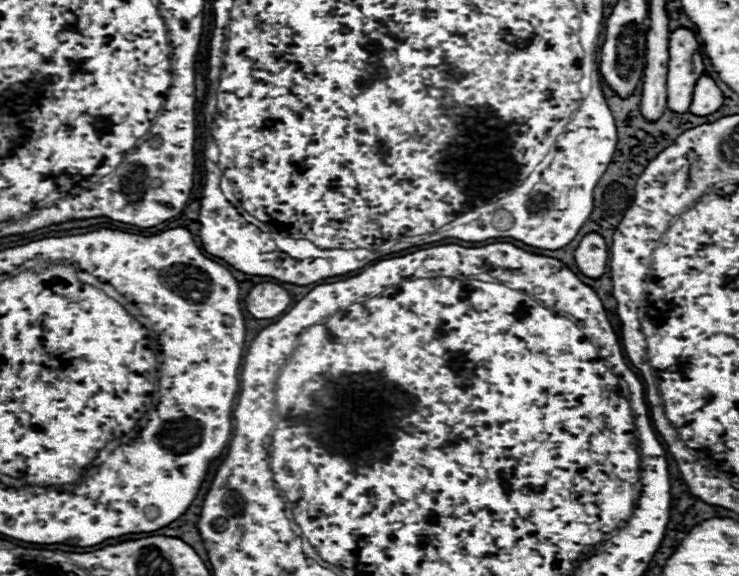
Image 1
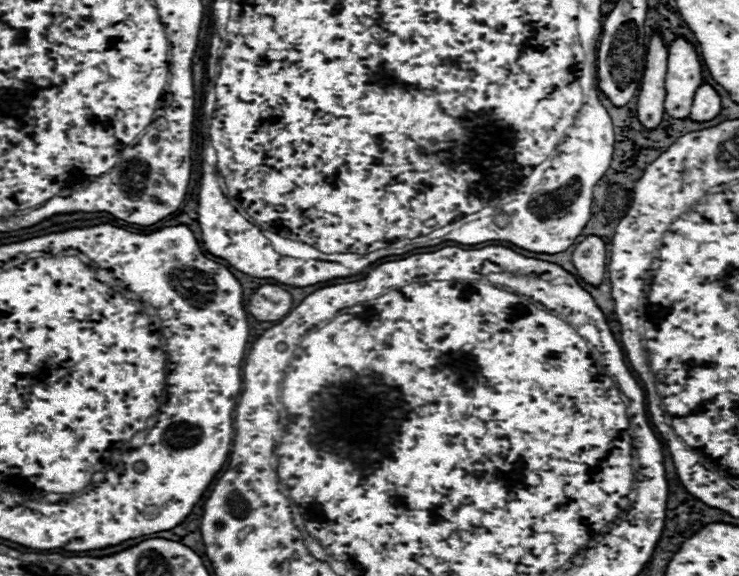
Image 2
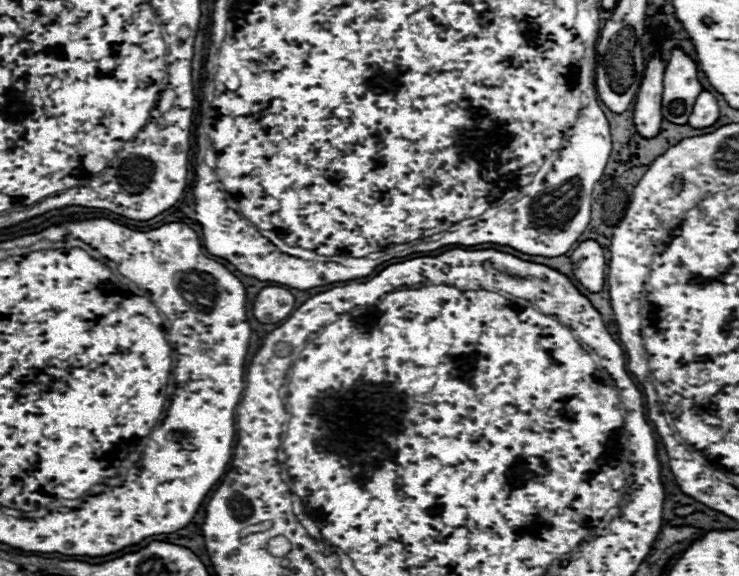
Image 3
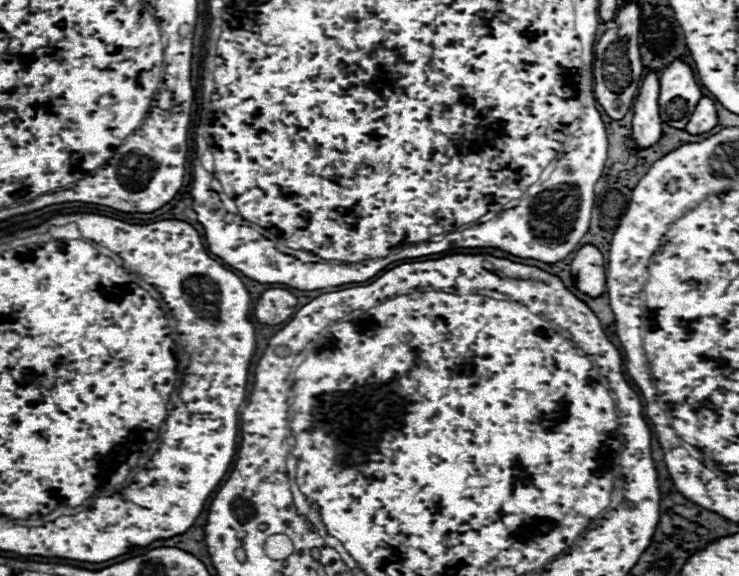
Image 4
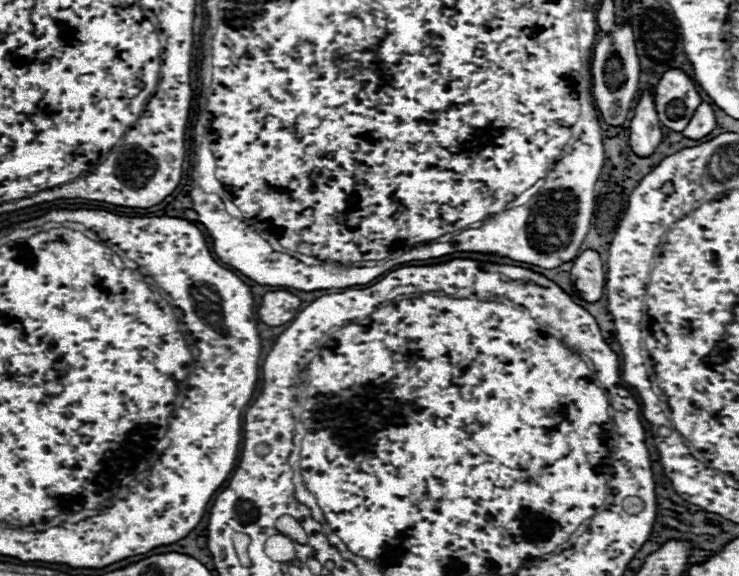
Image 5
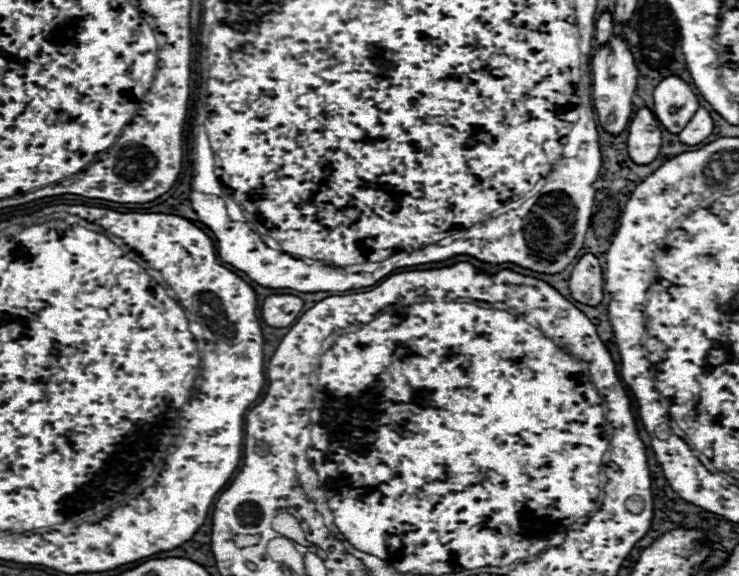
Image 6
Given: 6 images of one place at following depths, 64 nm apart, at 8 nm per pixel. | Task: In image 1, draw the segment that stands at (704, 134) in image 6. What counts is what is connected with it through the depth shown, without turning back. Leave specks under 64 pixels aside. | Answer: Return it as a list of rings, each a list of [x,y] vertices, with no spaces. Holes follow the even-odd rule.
[[[702,76],[694,88],[690,112],[694,116],[708,116],[714,114],[722,106],[722,92],[710,76]]]

